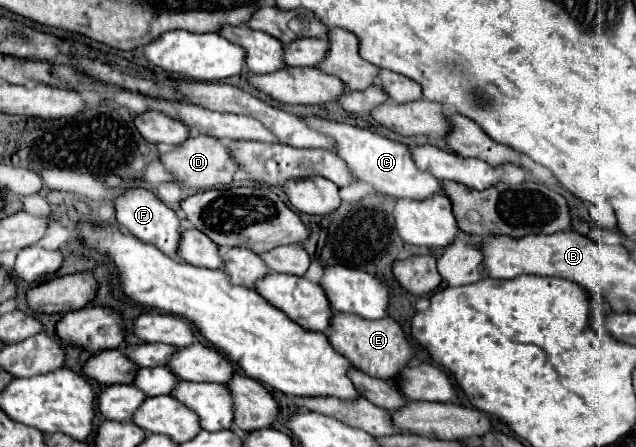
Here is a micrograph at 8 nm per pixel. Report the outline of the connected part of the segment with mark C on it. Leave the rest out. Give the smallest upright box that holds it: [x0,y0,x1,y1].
[306,118,444,200]

